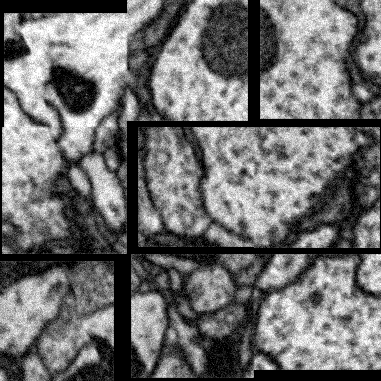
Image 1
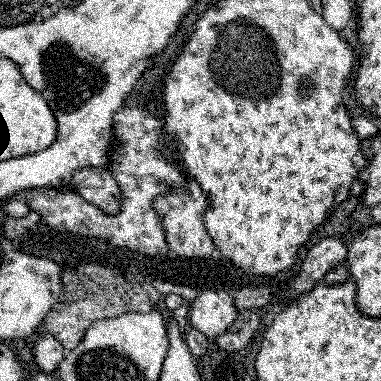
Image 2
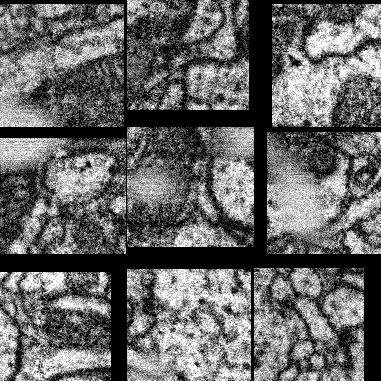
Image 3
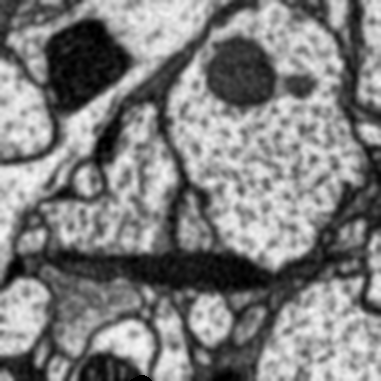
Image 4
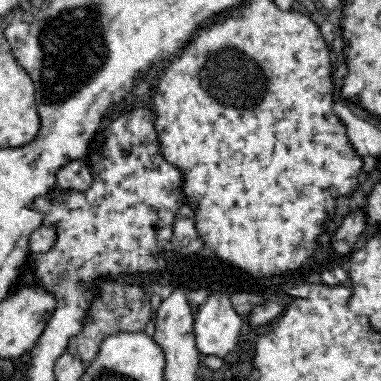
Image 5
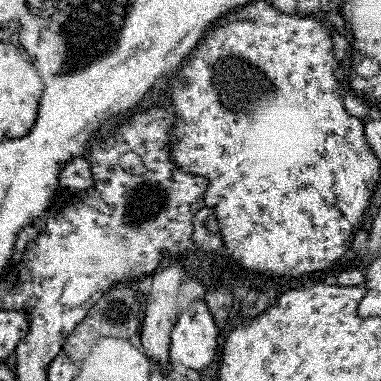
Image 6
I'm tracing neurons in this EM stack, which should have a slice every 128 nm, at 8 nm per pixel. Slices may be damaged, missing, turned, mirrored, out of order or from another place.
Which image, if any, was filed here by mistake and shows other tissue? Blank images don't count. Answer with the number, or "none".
3

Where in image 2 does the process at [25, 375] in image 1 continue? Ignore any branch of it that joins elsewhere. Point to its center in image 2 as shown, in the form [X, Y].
[49, 353]

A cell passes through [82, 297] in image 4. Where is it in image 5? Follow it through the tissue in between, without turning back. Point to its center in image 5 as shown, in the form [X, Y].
[121, 308]

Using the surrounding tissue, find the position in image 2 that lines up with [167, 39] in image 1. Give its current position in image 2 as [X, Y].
[171, 61]

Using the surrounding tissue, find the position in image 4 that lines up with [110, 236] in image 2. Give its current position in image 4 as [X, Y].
[106, 238]

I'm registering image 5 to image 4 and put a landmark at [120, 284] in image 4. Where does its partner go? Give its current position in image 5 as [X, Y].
[131, 285]

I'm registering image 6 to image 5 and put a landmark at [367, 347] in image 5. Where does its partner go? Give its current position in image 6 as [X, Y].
[352, 329]

